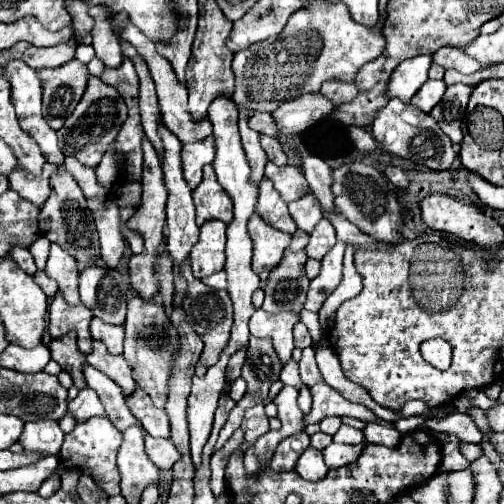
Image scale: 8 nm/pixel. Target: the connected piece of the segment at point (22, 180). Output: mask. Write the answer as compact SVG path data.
M46 165L46 167L50 167L50 173L42 173L42 175L32 175L32 173L26 173L26 171L18 171L18 169L14 169L12 173L10 173L10 189L14 189L14 191L18 191L18 195L20 197L24 197L24 199L28 199L28 201L32 201L34 205L44 205L44 201L48 199L48 195L50 195L50 183L48 183L48 177L58 169L56 165Z

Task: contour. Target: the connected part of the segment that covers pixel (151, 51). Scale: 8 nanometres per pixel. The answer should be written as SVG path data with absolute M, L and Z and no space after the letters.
M128 25L120 31L120 37L126 39L128 43L132 43L136 47L136 51L144 57L144 61L148 63L148 69L152 73L152 79L156 83L156 93L158 93L158 103L160 103L160 113L162 113L162 121L164 125L182 141L182 143L196 143L198 139L206 139L208 135L212 135L212 123L208 119L192 119L192 115L188 115L188 89L176 79L176 73L172 71L172 65L168 63L168 59L164 59L152 39L148 39L144 33L140 33L134 25Z

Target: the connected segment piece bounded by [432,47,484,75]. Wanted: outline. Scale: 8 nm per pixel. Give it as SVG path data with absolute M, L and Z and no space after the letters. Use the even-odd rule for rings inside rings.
M442 47L432 55L432 63L444 67L444 69L456 69L460 73L474 73L484 69L476 59L472 59L470 55L466 55L462 49L456 47Z

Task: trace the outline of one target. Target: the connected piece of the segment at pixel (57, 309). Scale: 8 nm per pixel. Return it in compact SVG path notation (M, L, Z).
M56 293L48 309L48 333L52 339L60 339L68 331L74 331L78 349L82 353L88 353L92 351L92 337L88 331L90 321L92 321L92 311L88 307L84 307L82 303L72 307L64 301L60 293Z

